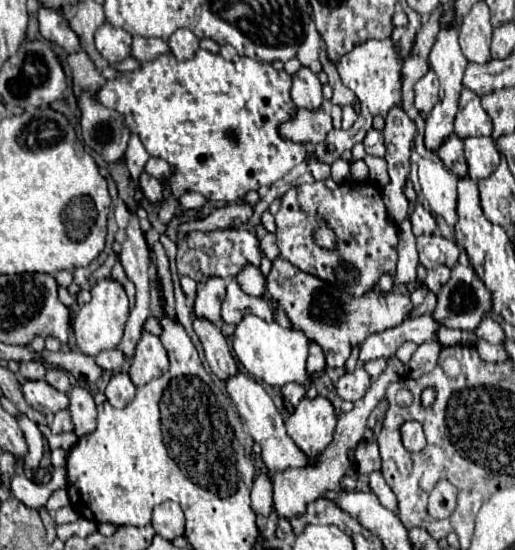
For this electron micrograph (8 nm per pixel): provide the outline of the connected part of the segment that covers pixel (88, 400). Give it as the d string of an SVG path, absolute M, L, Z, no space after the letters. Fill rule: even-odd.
M71 387L69 391L69 411L75 423L75 435L83 437L95 429L97 409L93 403L93 395L83 387Z

